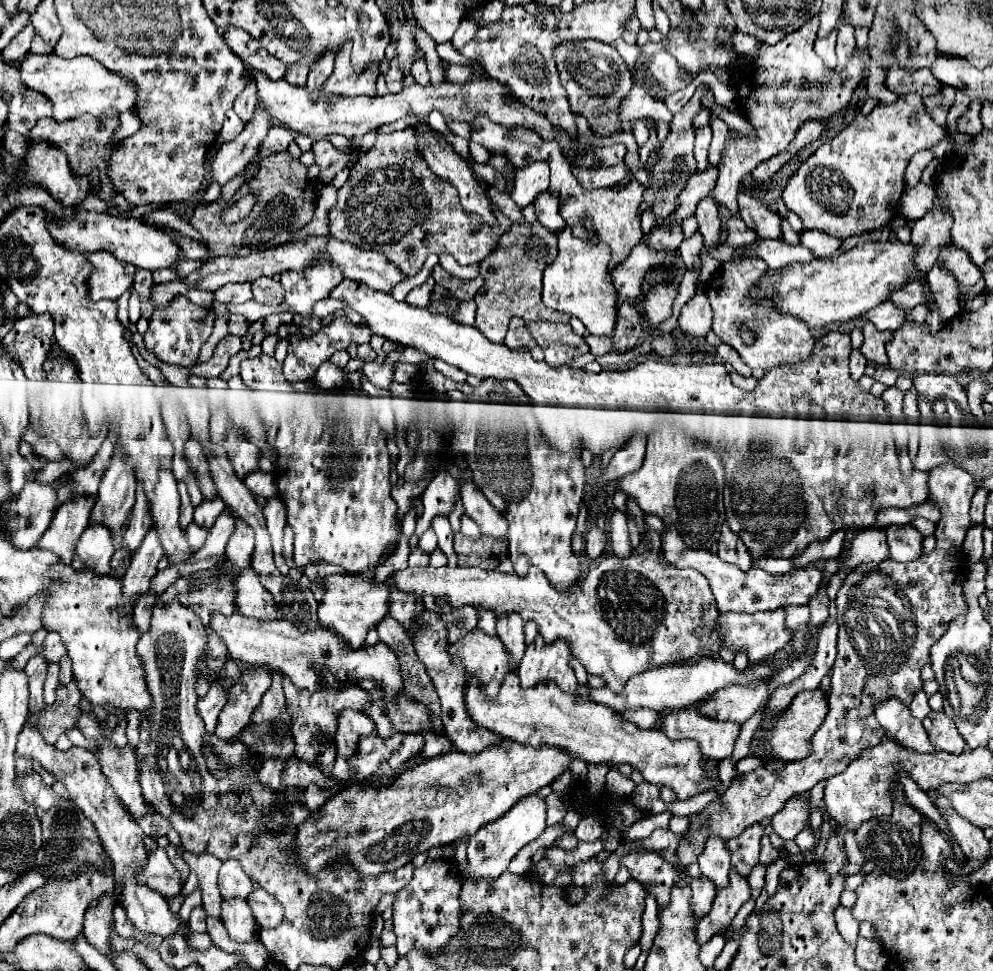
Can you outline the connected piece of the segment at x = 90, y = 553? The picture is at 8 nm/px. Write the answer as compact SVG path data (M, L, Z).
M91 524L79 544L77 544L77 556L81 558L83 564L87 564L89 568L93 568L97 574L109 574L109 560L111 554L115 552L113 542L111 542L111 532L101 526L101 524Z

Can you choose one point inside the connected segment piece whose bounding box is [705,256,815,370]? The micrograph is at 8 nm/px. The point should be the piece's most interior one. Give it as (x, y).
(779, 339)

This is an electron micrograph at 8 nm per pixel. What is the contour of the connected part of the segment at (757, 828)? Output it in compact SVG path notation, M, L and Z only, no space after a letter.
M753 824L745 828L745 832L741 832L737 838L727 842L727 850L731 852L731 862L737 870L741 870L741 874L749 874L751 868L757 864L761 850L759 844L761 836L763 836L763 826Z

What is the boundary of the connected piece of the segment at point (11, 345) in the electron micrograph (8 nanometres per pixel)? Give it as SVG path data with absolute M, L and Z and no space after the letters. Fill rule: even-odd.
M29 312L27 316L19 318L11 332L3 338L3 344L17 362L23 366L27 378L43 378L45 370L43 364L47 360L49 346L53 342L53 318L51 316L37 316Z

